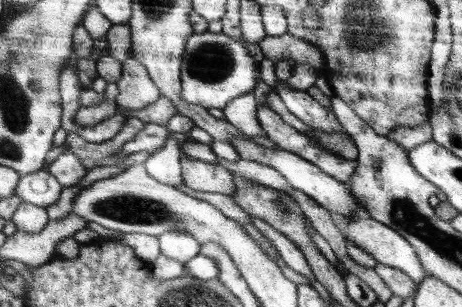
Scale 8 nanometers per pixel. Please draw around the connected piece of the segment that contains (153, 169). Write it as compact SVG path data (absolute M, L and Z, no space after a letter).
M169 136L163 149L155 151L144 161L148 175L169 186L183 183L179 143L178 139Z

